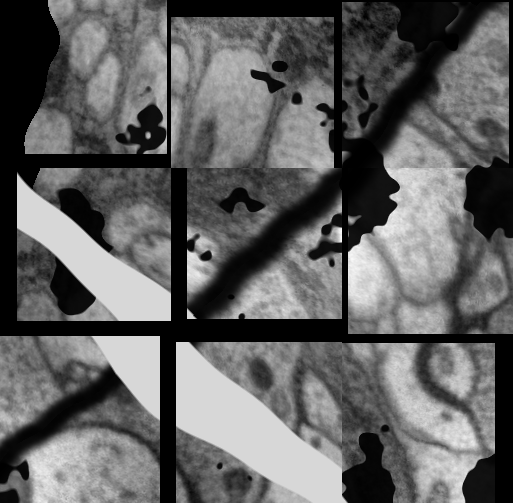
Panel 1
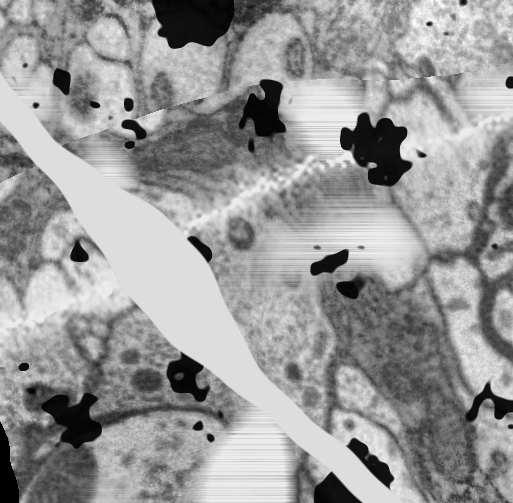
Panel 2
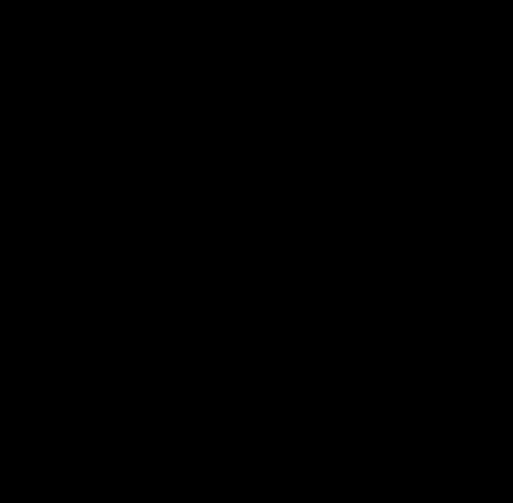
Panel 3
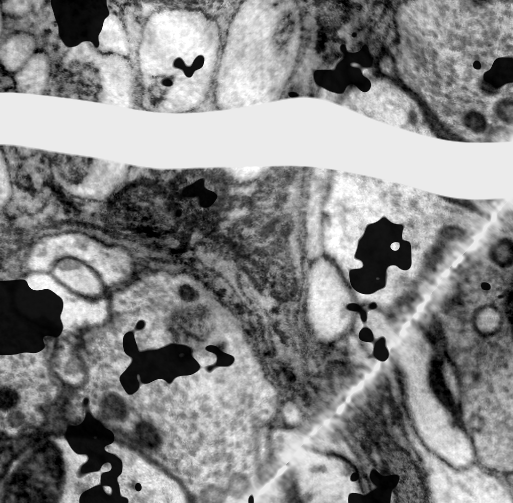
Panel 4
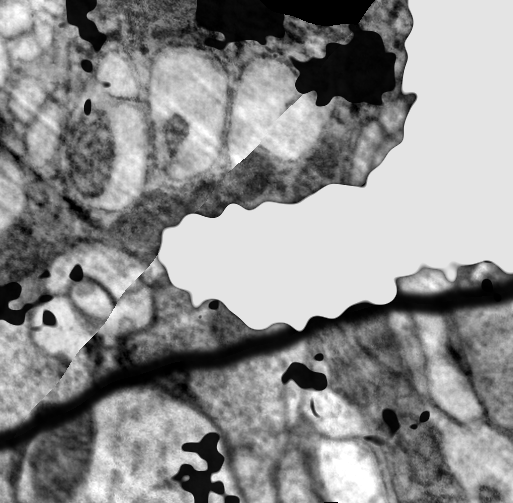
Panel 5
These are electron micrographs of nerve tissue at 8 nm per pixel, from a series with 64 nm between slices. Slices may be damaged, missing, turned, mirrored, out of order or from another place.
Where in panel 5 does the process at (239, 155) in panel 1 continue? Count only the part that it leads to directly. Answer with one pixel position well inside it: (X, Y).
(188, 91)

